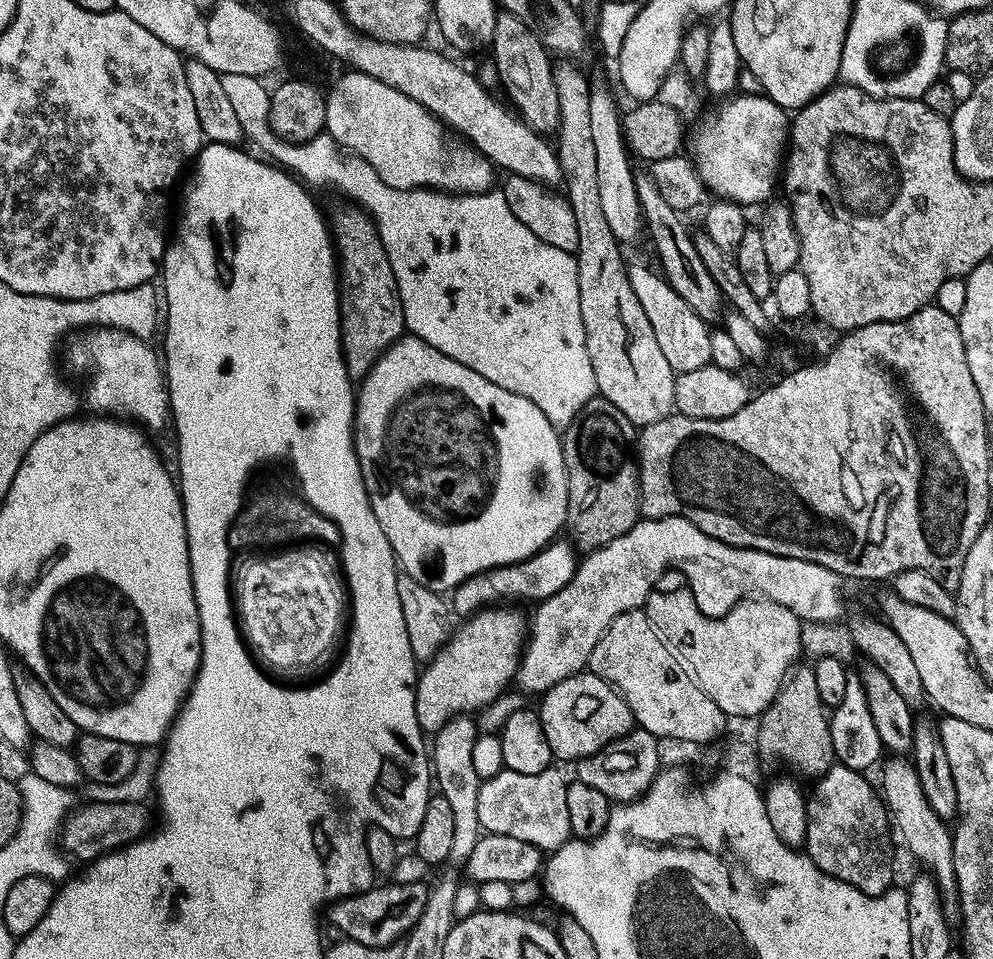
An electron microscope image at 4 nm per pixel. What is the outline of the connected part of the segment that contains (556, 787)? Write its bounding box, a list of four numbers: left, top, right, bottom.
[478,766,572,850]

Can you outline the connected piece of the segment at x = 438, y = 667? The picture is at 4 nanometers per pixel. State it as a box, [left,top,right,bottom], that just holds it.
[416,606,526,734]

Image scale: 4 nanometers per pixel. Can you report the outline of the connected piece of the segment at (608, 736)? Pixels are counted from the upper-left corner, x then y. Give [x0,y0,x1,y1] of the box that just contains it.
[538,670,634,762]

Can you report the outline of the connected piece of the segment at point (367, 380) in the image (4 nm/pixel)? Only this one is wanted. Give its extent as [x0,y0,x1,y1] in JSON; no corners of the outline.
[352,334,568,594]

